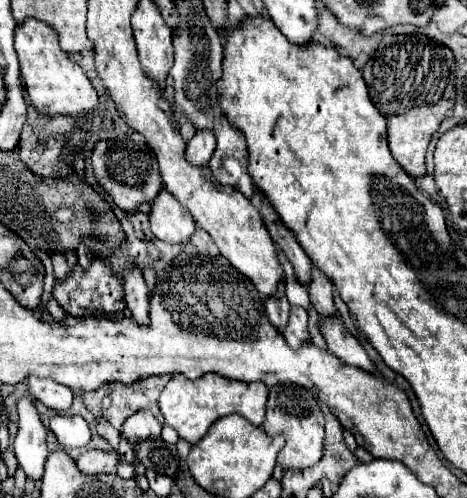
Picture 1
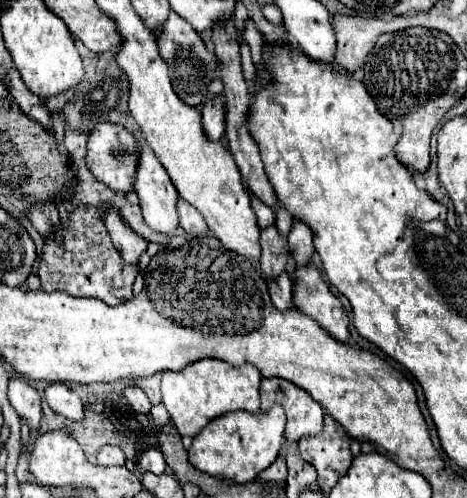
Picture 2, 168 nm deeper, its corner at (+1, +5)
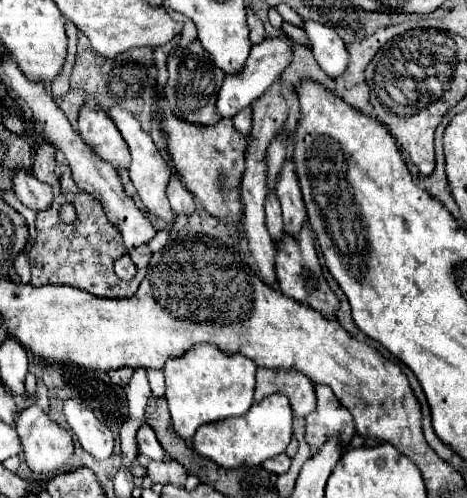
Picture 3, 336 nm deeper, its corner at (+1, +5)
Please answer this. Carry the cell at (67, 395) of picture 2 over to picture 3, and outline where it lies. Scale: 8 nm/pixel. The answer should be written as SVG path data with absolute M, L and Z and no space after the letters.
M67 399L63 411L73 435L87 453L91 453L95 459L111 457L115 437L111 429L101 419L97 419L91 409L79 405L73 399Z

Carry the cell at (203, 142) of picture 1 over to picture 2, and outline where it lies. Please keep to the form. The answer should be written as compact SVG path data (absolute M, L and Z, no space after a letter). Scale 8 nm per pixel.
M223 95L213 97L201 109L201 125L207 141L219 141L225 135L225 99Z

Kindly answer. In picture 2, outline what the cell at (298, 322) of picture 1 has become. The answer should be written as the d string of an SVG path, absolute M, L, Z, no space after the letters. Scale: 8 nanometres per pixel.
M287 273L279 275L279 279L275 279L275 283L269 283L269 293L271 293L271 301L273 305L285 313L291 311L293 305L293 281L287 277Z

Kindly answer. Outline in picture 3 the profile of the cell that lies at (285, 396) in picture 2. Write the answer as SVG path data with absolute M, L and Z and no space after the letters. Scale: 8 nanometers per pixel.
M257 369L257 385L255 385L255 401L259 403L263 397L271 393L283 393L289 397L293 415L307 417L315 409L315 389L307 375L293 369Z

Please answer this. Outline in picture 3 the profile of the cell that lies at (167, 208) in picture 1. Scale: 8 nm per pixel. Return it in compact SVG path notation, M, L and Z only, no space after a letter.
M109 107L107 109L109 117L113 119L115 127L119 129L119 133L123 135L125 143L129 145L129 151L131 151L131 165L129 165L129 177L131 177L131 183L135 185L135 191L137 191L137 197L143 201L143 205L149 209L149 215L155 215L155 217L161 217L165 219L167 223L171 221L173 213L171 213L171 207L169 207L169 199L167 199L167 193L165 193L165 187L169 183L169 177L171 177L171 171L169 171L169 165L165 163L165 159L161 157L159 149L155 147L153 139L141 129L141 123L135 119L135 115L129 111L129 109L123 109L123 107Z

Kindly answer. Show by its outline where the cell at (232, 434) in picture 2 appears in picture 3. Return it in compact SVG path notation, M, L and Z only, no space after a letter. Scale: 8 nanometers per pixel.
M269 395L261 403L253 403L245 415L221 419L207 423L197 429L193 437L193 447L199 455L219 463L221 467L241 467L241 465L261 465L263 461L283 453L293 435L293 411L285 395Z

